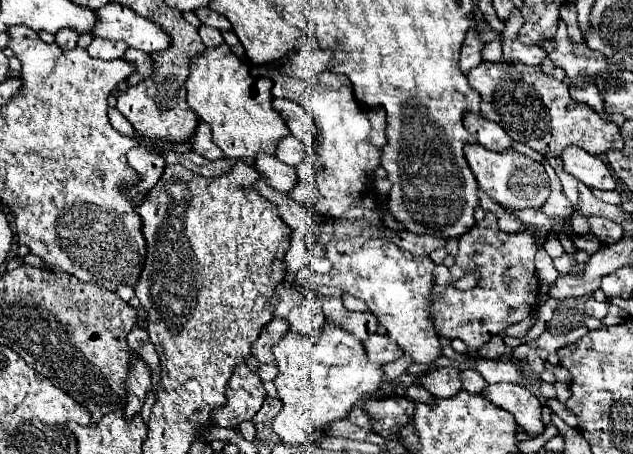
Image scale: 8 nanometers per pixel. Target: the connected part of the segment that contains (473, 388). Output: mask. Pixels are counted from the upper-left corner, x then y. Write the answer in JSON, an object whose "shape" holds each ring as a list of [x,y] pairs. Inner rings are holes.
{"shape":[[[460,371],[460,379],[464,389],[470,393],[482,393],[482,389],[488,385],[478,371]]]}

